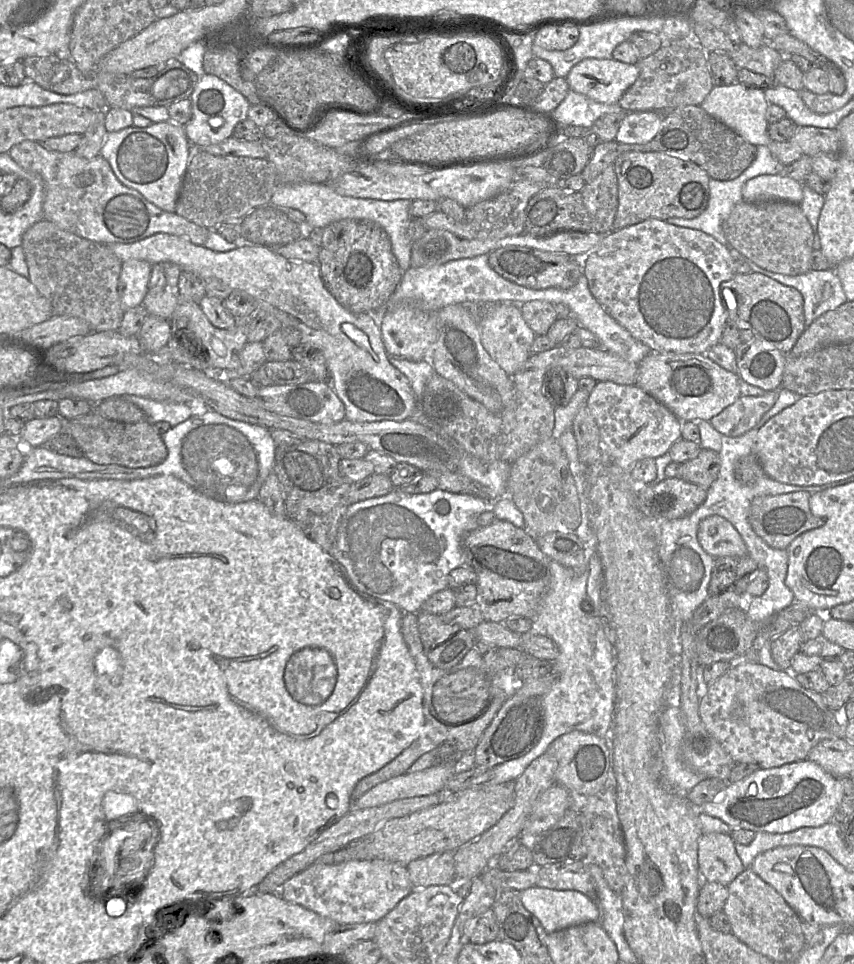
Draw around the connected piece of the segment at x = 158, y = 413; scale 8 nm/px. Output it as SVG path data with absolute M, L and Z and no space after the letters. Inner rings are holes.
M137 395L121 396L139 407L151 424L166 422L174 427L191 417L192 408L184 403L159 402Z

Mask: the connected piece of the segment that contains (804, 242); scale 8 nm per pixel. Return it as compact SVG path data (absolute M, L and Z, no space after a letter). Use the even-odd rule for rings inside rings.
M781 200L737 204L722 222L731 248L759 267L784 275L800 275L812 270L814 233L800 204Z

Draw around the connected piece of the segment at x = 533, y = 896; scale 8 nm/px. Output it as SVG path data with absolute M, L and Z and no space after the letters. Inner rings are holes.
M532 886L520 892L524 907L534 915L547 933L570 926L596 922L599 911L584 894Z

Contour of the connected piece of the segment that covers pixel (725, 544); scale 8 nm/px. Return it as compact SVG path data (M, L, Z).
M719 515L703 519L698 527L698 540L713 558L748 555L748 549L734 526Z

